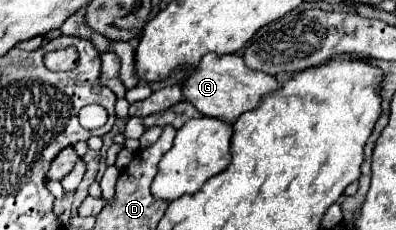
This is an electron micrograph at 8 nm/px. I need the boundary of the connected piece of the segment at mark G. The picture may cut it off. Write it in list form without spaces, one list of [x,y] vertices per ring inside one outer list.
[[[207,53],[199,61],[197,67],[191,67],[187,71],[187,77],[183,79],[183,97],[193,103],[203,115],[217,117],[223,121],[235,121],[243,111],[255,109],[259,99],[265,93],[271,93],[277,89],[277,79],[249,69],[243,59],[235,53],[219,57],[217,53]]]

